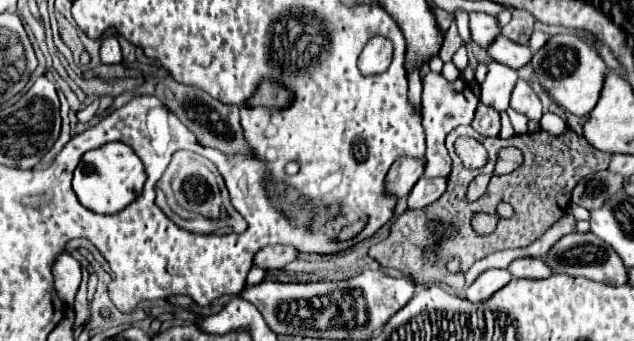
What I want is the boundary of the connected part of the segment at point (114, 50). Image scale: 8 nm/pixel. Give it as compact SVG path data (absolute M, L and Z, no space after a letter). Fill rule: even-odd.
M105 37L101 39L101 49L99 49L99 55L101 55L101 63L121 63L121 47L117 43L115 37Z

